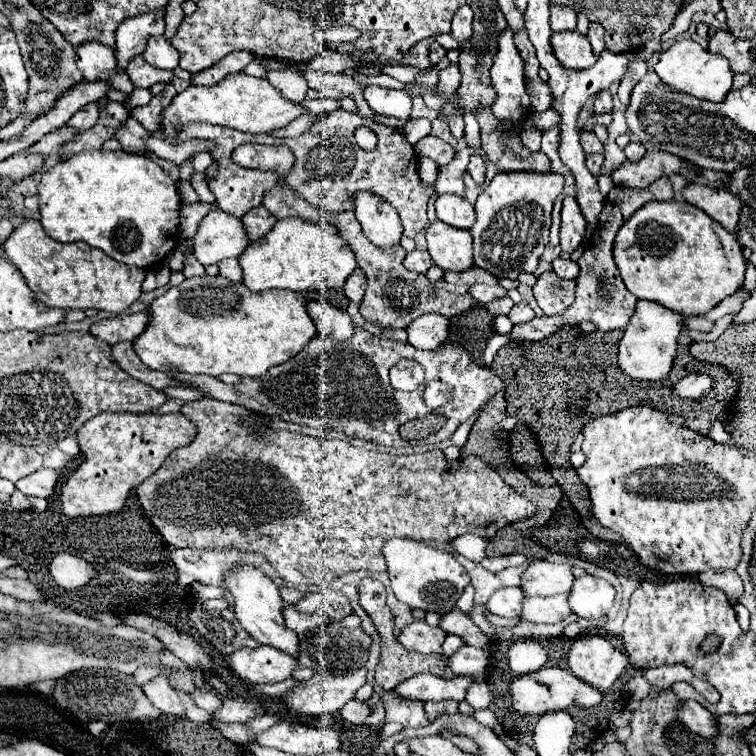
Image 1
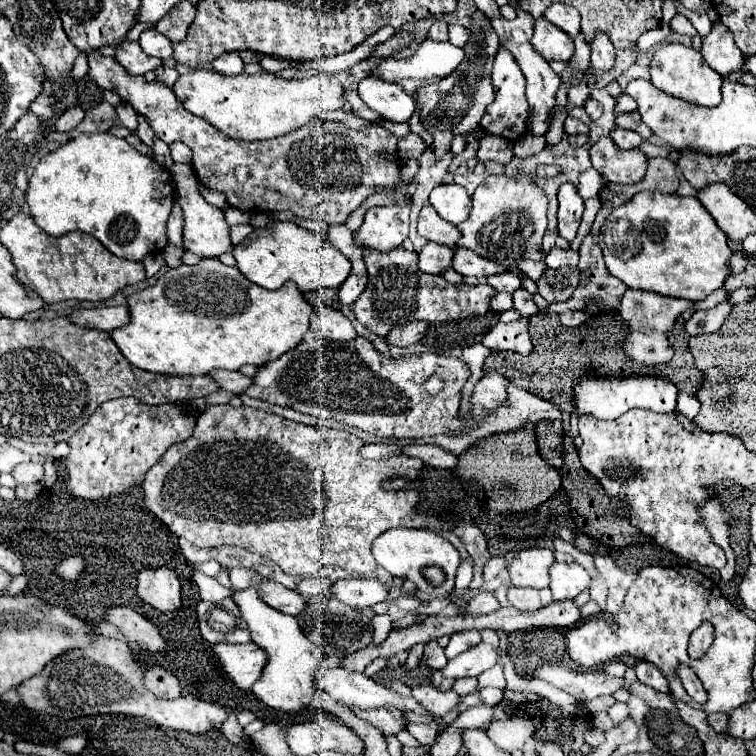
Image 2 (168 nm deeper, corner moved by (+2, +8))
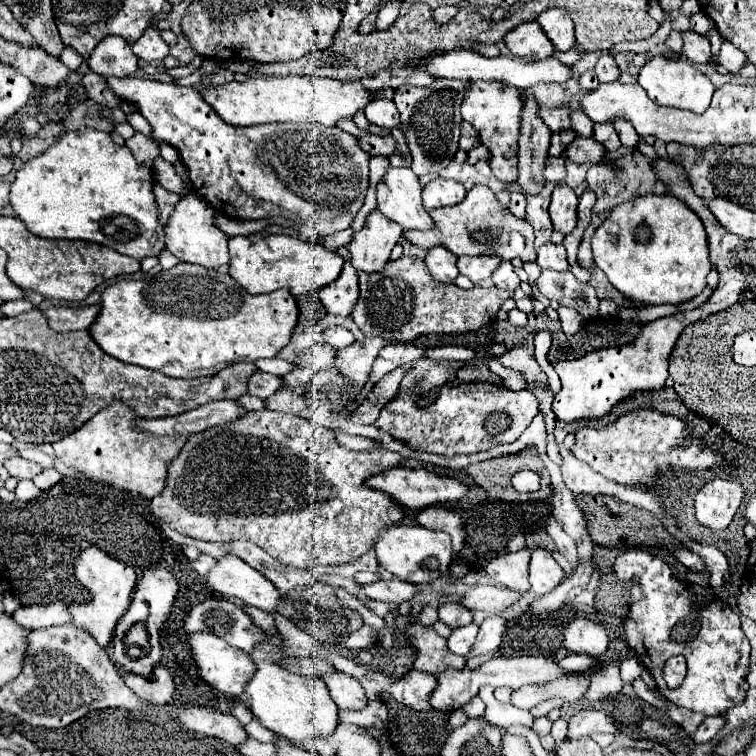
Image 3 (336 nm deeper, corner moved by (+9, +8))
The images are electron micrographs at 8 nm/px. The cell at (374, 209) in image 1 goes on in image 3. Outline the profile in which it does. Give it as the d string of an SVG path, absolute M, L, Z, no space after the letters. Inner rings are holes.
M371 211L365 219L365 227L353 233L347 249L351 251L351 265L363 273L383 271L389 261L391 249L401 241L403 229L395 225L391 219L379 215L379 211Z

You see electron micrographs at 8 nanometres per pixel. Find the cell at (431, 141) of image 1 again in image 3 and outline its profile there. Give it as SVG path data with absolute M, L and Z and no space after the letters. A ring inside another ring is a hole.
M363 135L359 137L359 147L367 151L369 155L383 155L389 157L395 153L395 139L391 135L381 137L381 135Z

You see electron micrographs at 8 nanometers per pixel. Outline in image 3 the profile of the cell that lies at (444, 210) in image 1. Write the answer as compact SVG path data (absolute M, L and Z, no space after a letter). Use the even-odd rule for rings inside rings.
M437 177L423 187L423 205L425 205L425 209L455 205L455 203L461 203L465 199L465 195L467 195L467 191L461 183L457 183L453 179Z

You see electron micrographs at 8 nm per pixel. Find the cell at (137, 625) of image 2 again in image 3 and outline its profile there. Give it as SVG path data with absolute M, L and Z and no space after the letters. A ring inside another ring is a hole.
M97 547L85 549L81 553L75 569L77 569L77 579L81 581L81 585L85 585L91 591L92 600L85 604L69 603L67 605L67 609L71 613L71 623L75 627L81 627L83 631L87 631L91 637L95 637L95 641L101 647L105 647L111 641L119 619L123 617L123 613L127 611L127 607L131 603L131 593L135 589L137 575L135 575L133 567L111 559L107 553L103 553Z

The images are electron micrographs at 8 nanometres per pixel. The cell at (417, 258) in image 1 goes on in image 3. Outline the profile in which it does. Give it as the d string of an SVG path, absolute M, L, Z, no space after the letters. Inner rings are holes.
M433 247L425 257L425 265L429 267L431 275L441 283L453 283L457 279L459 269L455 263L457 257L451 255L451 251L447 251L445 247Z

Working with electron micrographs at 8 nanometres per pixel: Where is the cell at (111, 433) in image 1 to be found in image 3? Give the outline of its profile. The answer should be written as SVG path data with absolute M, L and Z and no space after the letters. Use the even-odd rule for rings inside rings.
M113 403L99 411L99 415L87 421L79 431L57 441L53 445L55 457L69 467L79 469L93 481L103 481L113 487L139 493L145 499L153 499L165 489L167 467L181 453L187 439L183 439L183 435L139 435L139 431L131 431L131 419L135 419L135 413L125 403Z

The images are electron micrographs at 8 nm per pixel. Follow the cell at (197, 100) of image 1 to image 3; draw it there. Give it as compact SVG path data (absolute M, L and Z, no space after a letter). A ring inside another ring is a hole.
M249 77L247 81L231 81L221 87L209 87L201 91L203 99L215 109L215 113L235 127L261 125L261 123L319 123L335 127L339 119L351 119L357 111L373 99L369 89L361 81L343 83L335 79L319 77Z

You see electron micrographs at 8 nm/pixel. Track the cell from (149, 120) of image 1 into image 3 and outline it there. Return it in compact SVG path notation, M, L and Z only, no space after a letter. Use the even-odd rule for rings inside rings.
M135 133L131 139L125 141L125 145L131 149L131 153L137 159L137 163L145 165L147 169L153 167L153 159L161 153L159 145L155 141L151 141L149 137L145 137L143 133Z

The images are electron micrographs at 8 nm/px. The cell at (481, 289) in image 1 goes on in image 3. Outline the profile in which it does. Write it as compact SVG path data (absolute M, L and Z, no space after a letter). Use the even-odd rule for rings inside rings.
M503 261L497 271L491 275L491 281L495 283L495 287L499 289L509 289L509 291L515 291L519 287L519 277L513 269L513 265L509 261Z

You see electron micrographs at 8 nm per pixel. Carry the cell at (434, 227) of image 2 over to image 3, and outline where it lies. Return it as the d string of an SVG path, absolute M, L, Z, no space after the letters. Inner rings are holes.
M387 167L383 179L377 183L377 209L399 223L403 229L431 229L433 221L427 215L423 203L421 203L421 185L417 181L417 175L409 167Z

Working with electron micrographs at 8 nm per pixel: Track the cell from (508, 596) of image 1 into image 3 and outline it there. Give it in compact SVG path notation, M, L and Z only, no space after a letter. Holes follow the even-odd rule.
M443 603L439 607L439 621L451 629L457 629L457 627L469 625L473 617L471 617L471 611L467 611L465 607L459 607L457 603Z

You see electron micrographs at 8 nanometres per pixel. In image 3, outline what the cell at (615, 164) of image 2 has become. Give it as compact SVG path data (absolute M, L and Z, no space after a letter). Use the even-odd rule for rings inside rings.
M575 137L567 149L565 149L565 157L573 163L601 163L603 157L603 147L599 147L599 143L595 143L595 139L579 139Z

